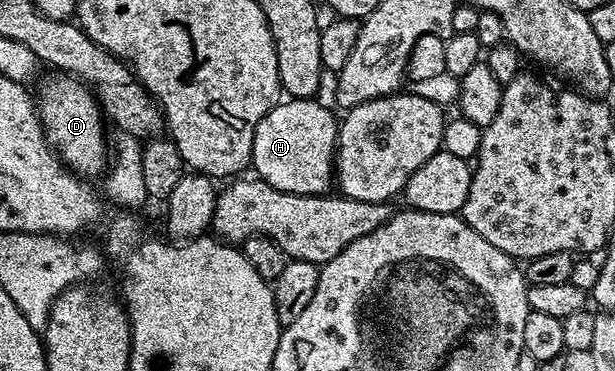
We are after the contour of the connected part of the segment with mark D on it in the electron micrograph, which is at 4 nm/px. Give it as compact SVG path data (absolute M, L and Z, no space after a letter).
M51 76L47 83L37 90L37 109L43 121L43 131L56 154L70 170L87 180L104 173L109 162L109 138L103 135L105 114L99 99L77 78Z

